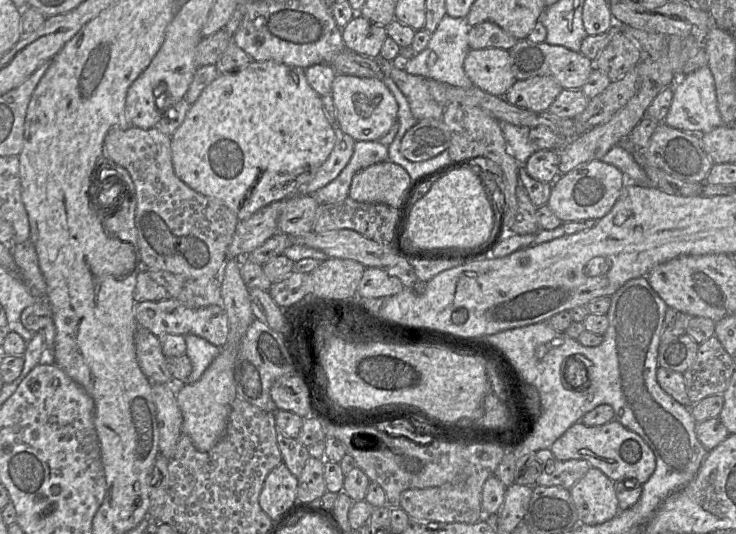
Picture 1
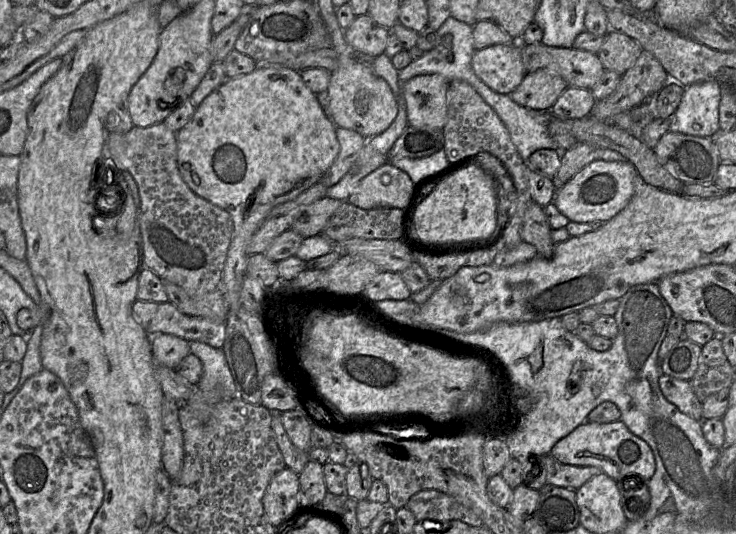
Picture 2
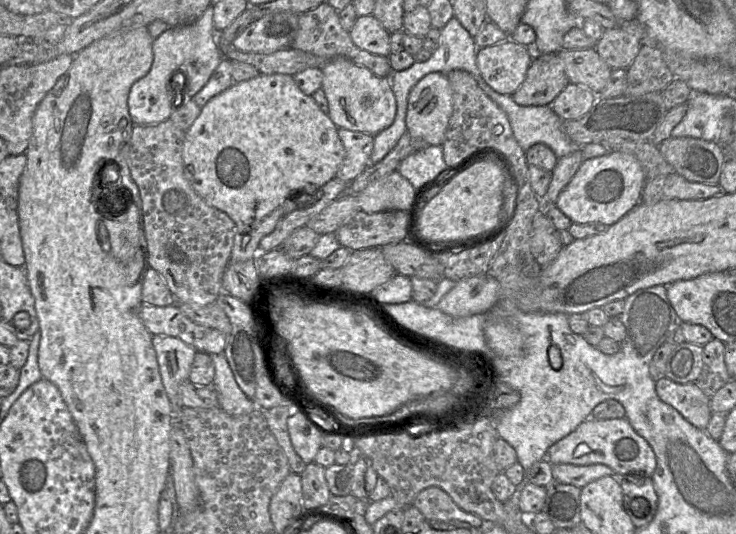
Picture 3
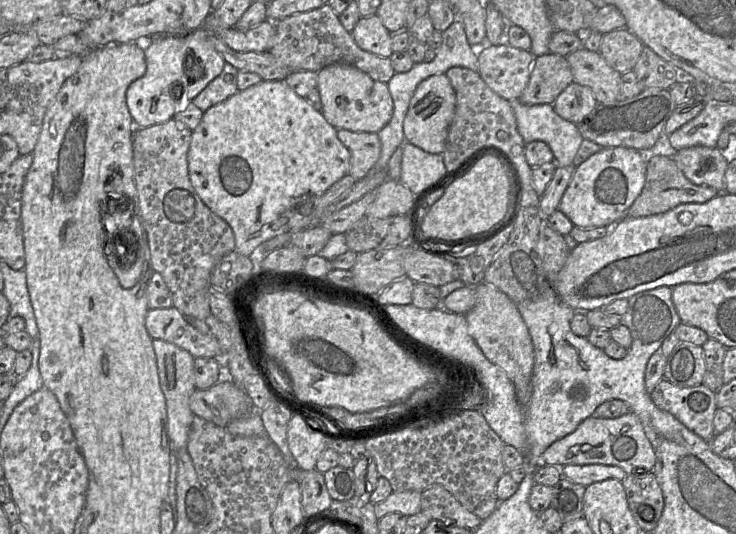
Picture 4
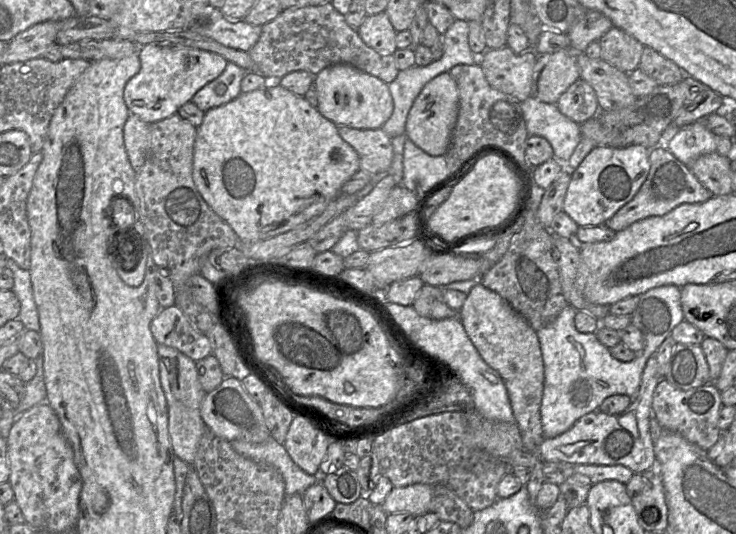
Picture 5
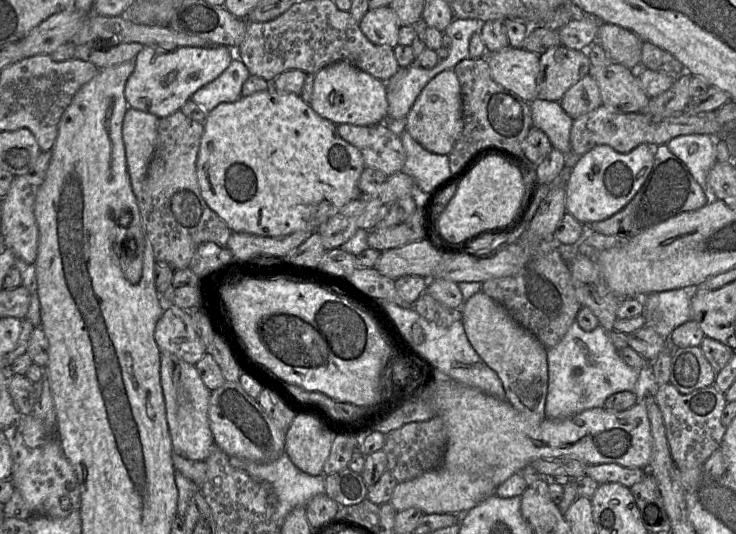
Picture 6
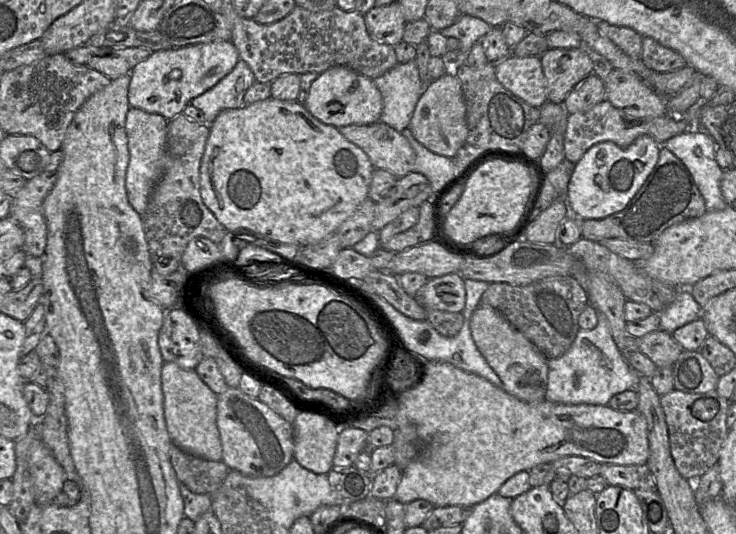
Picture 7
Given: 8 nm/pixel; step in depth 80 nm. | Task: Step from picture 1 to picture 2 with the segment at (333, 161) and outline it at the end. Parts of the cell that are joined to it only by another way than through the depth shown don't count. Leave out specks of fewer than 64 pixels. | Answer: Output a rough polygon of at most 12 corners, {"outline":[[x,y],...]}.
{"outline":[[336,127],[339,154],[319,181],[344,177],[366,143],[364,136]]}

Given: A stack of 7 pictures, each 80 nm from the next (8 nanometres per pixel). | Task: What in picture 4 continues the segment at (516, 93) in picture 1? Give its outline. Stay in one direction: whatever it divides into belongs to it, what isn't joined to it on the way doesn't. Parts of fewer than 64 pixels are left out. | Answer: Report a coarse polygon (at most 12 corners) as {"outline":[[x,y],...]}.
{"outline":[[535,57],[519,101],[553,105],[573,82],[566,57]]}

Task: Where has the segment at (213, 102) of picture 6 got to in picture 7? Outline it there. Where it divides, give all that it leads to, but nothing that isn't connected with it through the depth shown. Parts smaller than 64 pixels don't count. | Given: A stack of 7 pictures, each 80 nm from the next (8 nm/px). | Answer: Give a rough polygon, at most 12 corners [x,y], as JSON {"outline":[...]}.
{"outline":[[240,58],[228,75],[190,103],[210,125],[242,107],[255,82]]}

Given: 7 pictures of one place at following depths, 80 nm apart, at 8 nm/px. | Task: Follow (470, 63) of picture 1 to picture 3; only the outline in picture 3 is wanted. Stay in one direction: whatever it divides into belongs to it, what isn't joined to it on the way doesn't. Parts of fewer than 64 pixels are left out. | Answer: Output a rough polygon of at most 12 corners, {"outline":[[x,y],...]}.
{"outline":[[511,39],[478,48],[477,66],[496,92],[512,96],[535,58]]}

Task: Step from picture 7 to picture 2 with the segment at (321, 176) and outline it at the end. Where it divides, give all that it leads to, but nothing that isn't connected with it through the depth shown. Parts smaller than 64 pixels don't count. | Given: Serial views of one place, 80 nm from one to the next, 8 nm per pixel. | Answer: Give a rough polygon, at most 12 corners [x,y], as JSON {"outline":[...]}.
{"outline":[[299,71],[227,78],[177,131],[178,167],[234,230],[228,311],[252,236],[319,182],[336,125]]}

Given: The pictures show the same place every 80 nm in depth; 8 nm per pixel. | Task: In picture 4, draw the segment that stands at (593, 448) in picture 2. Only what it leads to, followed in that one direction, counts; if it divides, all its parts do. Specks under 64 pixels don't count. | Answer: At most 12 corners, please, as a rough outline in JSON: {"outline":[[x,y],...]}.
{"outline":[[638,417],[583,420],[542,463],[653,471],[656,455]]}

